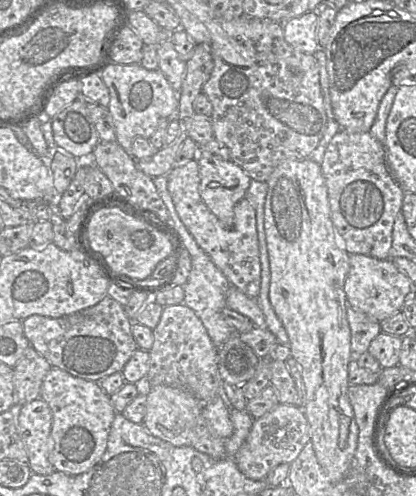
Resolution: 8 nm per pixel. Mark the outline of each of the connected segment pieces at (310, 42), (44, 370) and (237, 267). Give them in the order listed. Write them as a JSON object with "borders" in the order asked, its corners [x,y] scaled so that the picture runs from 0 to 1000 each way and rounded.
{"borders":[[[[740,24],[678,48],[688,85],[719,105],[752,111],[767,95],[762,85],[762,24]]],[[[72,698],[31,740],[36,813],[55,819],[94,804],[103,764],[123,744],[120,732]]],[[[469,323],[416,339],[404,351],[404,385],[421,421],[476,496],[512,526],[558,577],[601,601],[618,605],[627,575],[627,530],[615,450],[615,421],[591,403],[563,417],[563,454],[543,460],[529,442],[490,411],[478,389],[481,351]]]]}

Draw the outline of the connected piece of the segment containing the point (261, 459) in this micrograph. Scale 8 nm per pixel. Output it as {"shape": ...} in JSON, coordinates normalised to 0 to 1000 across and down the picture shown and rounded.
{"shape":[[[671,815],[637,839],[611,847],[599,879],[560,925],[596,964],[637,968],[649,950],[671,935],[700,935],[743,891],[743,855],[726,823]]]}

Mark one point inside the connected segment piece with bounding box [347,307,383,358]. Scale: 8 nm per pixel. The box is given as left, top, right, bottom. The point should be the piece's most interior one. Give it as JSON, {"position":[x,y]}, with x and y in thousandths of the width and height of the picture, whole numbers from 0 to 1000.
{"position":[873,663]}

